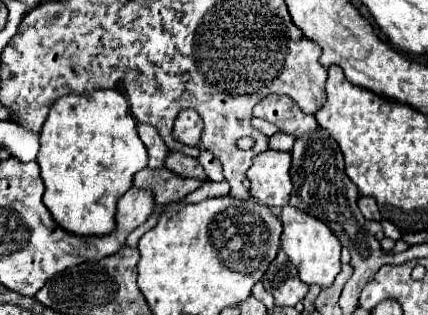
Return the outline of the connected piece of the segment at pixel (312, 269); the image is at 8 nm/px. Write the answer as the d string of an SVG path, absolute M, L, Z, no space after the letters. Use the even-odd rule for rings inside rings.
M293 206L281 208L281 222L283 222L283 234L281 234L281 248L289 256L289 260L297 266L299 278L305 284L319 284L321 288L331 286L335 276L341 272L341 244L337 236L325 226L321 220L313 218L311 214L305 214L303 210L293 210Z

